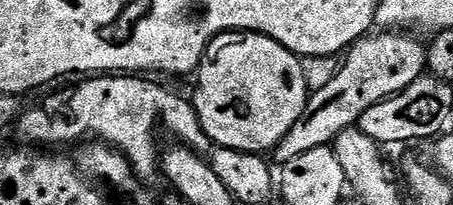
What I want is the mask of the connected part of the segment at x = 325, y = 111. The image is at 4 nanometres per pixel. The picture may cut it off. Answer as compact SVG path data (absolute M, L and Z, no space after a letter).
M377 31L350 45L331 83L310 92L309 102L299 123L295 123L295 127L291 127L291 131L272 150L272 160L282 166L307 151L332 146L333 140L343 130L354 128L360 122L367 107L375 107L375 103L401 93L411 87L415 79L423 76L427 69L426 46L405 33L408 32Z

